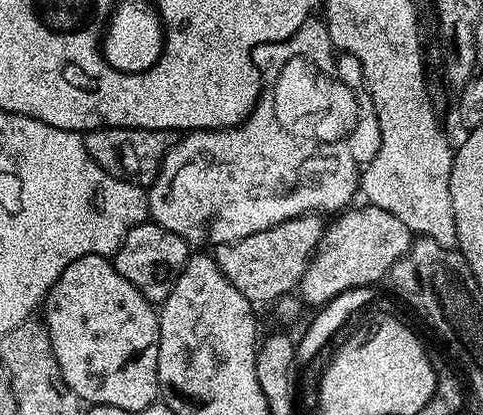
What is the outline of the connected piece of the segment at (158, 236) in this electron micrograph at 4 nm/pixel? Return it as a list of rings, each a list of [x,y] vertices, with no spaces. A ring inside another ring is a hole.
[[[148,222],[133,226],[133,230],[125,234],[121,246],[115,251],[113,263],[121,278],[129,278],[129,282],[141,290],[147,301],[159,306],[165,298],[169,298],[181,270],[187,265],[188,255],[187,241],[173,234],[173,230],[165,230],[160,224]]]

